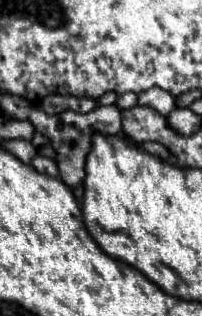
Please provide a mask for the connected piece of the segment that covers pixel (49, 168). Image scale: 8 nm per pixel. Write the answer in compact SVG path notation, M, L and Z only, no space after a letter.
M35 156L33 158L33 168L41 174L47 174L47 176L57 176L57 164L51 160L51 158L45 158L45 156Z

